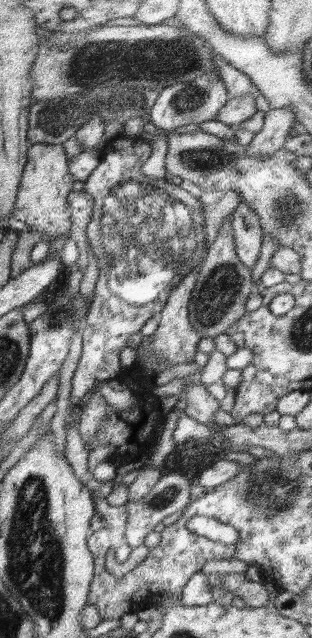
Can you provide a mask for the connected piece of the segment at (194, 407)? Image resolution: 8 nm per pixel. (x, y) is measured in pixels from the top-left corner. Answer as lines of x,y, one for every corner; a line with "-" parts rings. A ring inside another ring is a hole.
188,383
184,387
184,394
184,411
193,420
203,425
215,423
214,414
221,410
220,401
213,398
204,384

